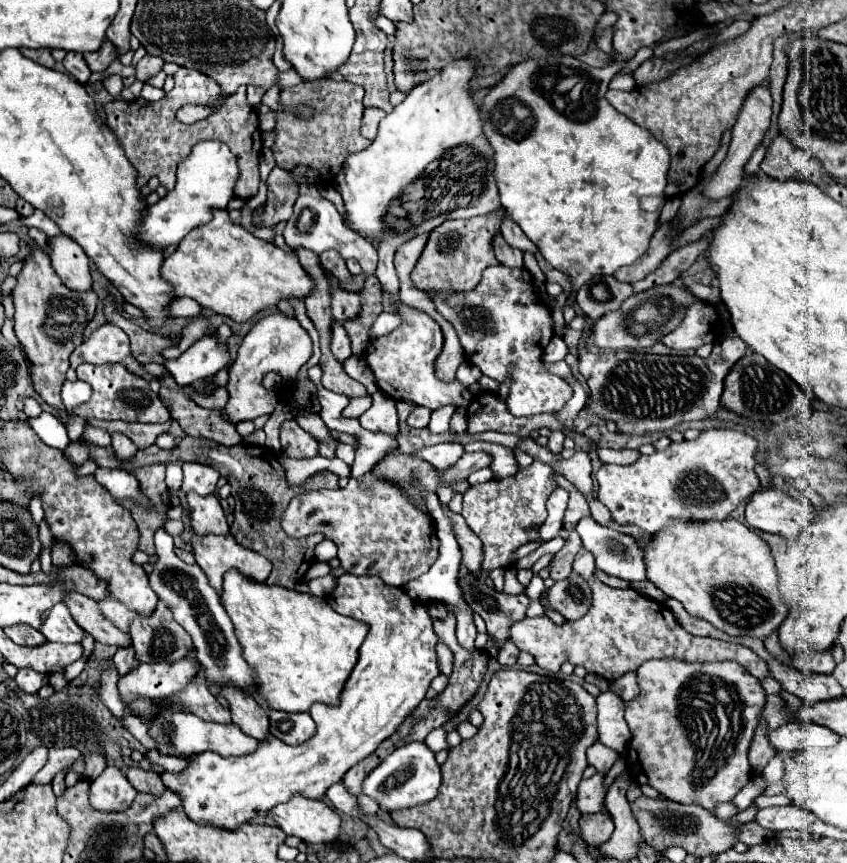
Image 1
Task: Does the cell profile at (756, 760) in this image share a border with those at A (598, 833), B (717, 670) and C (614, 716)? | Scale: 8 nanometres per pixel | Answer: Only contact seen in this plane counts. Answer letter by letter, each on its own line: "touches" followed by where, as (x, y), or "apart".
A: apart
B: touches (750, 746)
C: apart

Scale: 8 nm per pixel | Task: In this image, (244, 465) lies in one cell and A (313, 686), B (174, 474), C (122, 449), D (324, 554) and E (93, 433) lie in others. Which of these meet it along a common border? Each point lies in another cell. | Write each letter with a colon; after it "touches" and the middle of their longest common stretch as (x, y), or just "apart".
A: touches (280, 586)
B: touches (174, 461)
C: touches (119, 458)
D: touches (314, 549)
E: touches (93, 444)

